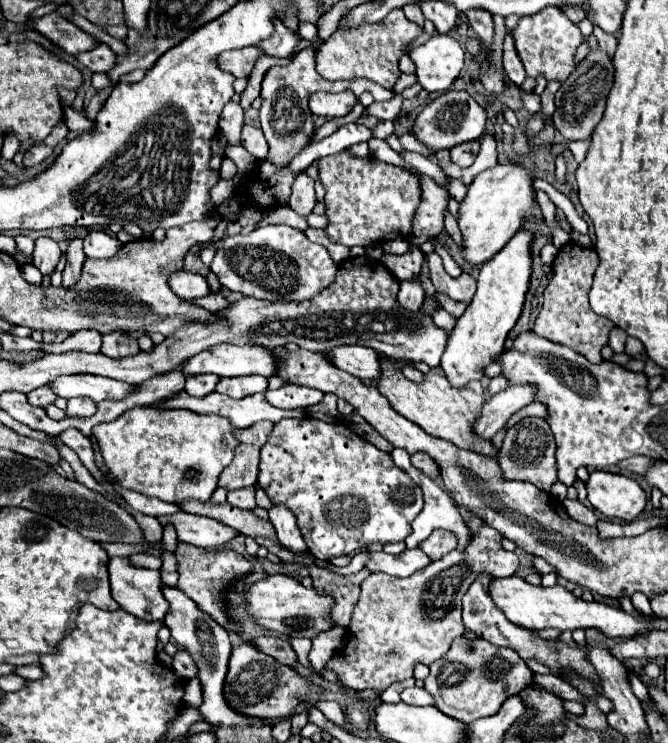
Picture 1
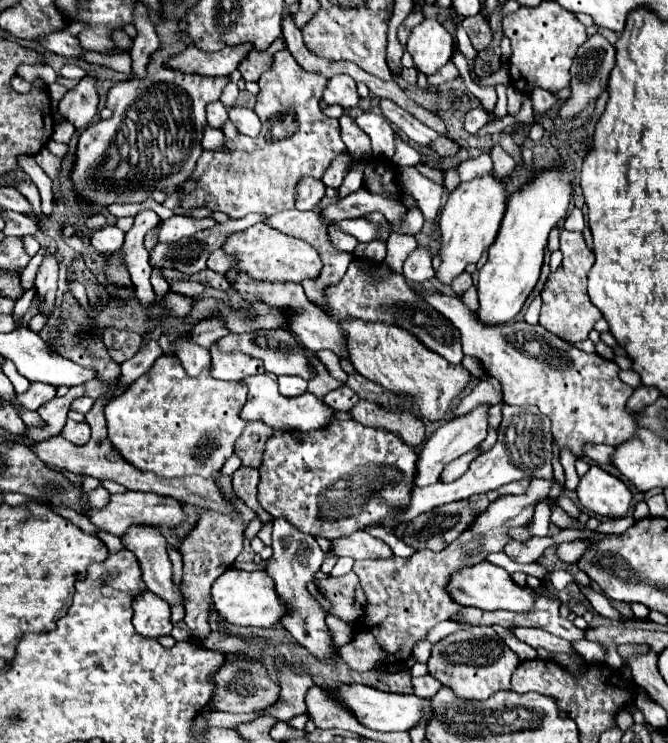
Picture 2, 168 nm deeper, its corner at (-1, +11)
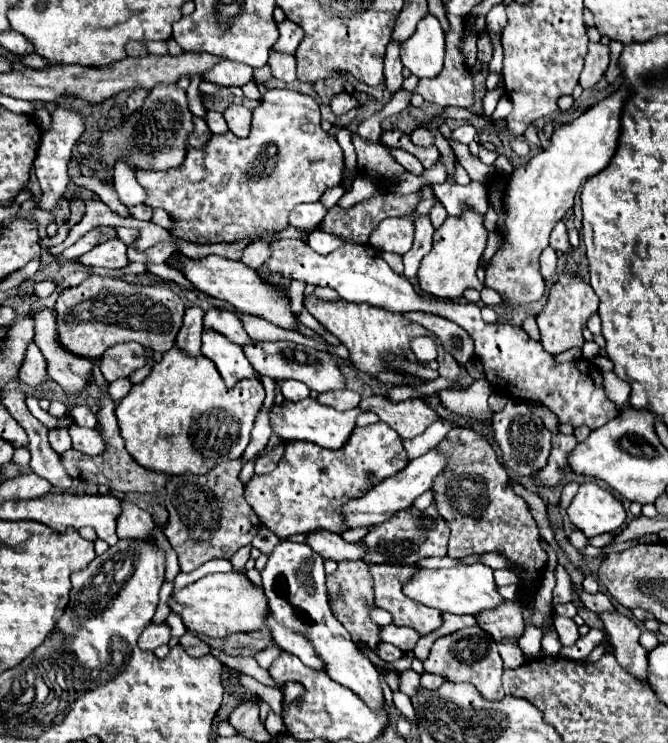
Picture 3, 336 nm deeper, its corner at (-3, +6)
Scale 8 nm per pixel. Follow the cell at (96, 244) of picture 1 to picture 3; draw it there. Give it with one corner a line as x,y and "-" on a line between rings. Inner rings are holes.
118,237
104,241
86,255
74,259
74,262
86,267
106,267
106,269
124,269
130,263
126,255
126,245

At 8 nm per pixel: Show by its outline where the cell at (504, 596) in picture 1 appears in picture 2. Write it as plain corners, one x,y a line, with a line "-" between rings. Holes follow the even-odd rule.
480,562
472,568
460,570
454,580
448,584
450,596
462,604
462,606
474,606
480,610
510,610
510,612
530,612
534,608
534,600
538,598
538,592
530,586
520,586
512,580
512,576
496,564

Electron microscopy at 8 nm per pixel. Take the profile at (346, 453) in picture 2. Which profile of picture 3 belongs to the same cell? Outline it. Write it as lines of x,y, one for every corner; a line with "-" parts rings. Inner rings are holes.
378,421
368,427
356,427
348,443
338,449
322,449
308,441
286,443
286,453
278,467
268,475
254,475
244,485
244,499
260,519
280,539
296,533
326,529
342,533
342,505
350,497
360,497
372,485
396,475
408,463
402,439
386,423

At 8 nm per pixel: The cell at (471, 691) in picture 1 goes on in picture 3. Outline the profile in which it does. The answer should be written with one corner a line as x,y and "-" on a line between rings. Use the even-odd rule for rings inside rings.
466,627
460,629
452,635
440,637
430,651
430,657
424,661
424,669
428,673
440,673
444,675
448,681
456,683
456,681
466,681
472,683
484,699
490,701
498,701
504,697
504,689
502,689
502,659
496,647
496,641
492,641
492,637
488,637
488,633
484,633
480,627

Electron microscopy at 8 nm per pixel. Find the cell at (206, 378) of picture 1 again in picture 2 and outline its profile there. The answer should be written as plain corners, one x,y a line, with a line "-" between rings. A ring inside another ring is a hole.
180,342
178,344
178,354
182,362
182,368
188,372
188,376
198,376
204,372
212,362
210,362
210,352
206,348
200,348
190,342

